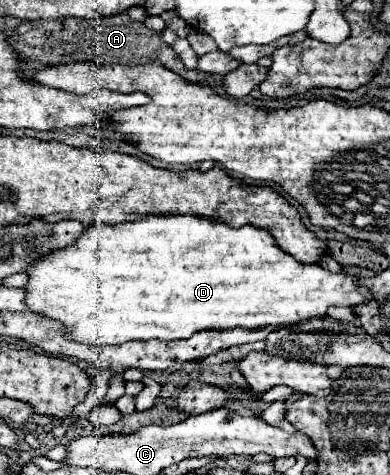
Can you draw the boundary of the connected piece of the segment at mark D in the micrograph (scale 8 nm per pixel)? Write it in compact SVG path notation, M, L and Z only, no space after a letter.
M150 214L138 222L124 222L118 226L106 226L106 224L92 224L88 228L88 234L78 238L72 246L64 250L56 250L50 256L34 262L34 266L26 272L30 276L30 282L26 284L26 304L32 312L38 312L42 316L50 316L54 320L60 320L66 328L68 334L78 340L78 342L88 342L88 344L122 344L128 340L180 340L180 338L190 338L194 332L200 330L232 330L232 328L244 328L244 330L258 330L258 328L268 328L268 326L290 326L298 324L304 320L312 318L324 318L328 308L332 306L350 306L356 308L358 304L370 302L374 296L370 294L368 288L360 286L356 282L356 276L346 274L346 272L330 272L322 268L320 264L302 264L294 260L294 256L286 254L276 246L276 240L272 238L270 230L258 228L258 226L242 226L242 228L230 228L226 222L214 220L214 218L200 218L192 214L184 216L156 216Z

